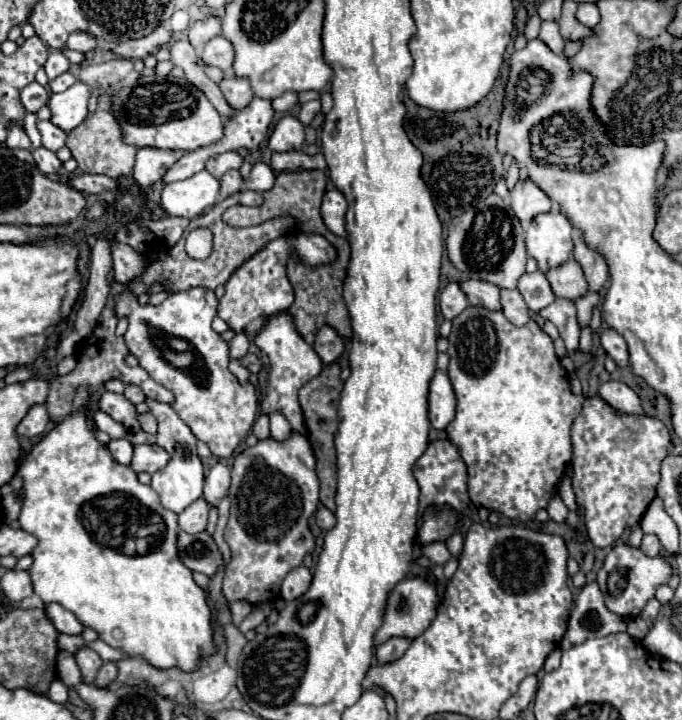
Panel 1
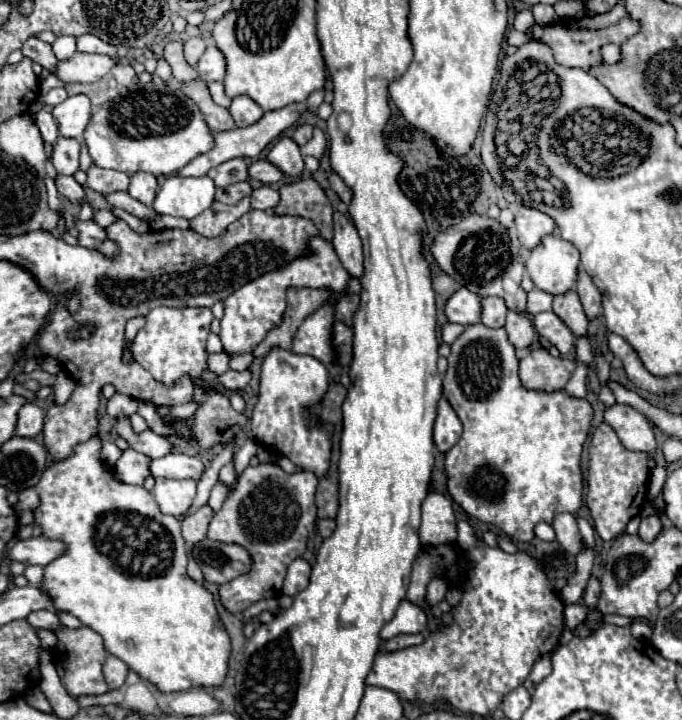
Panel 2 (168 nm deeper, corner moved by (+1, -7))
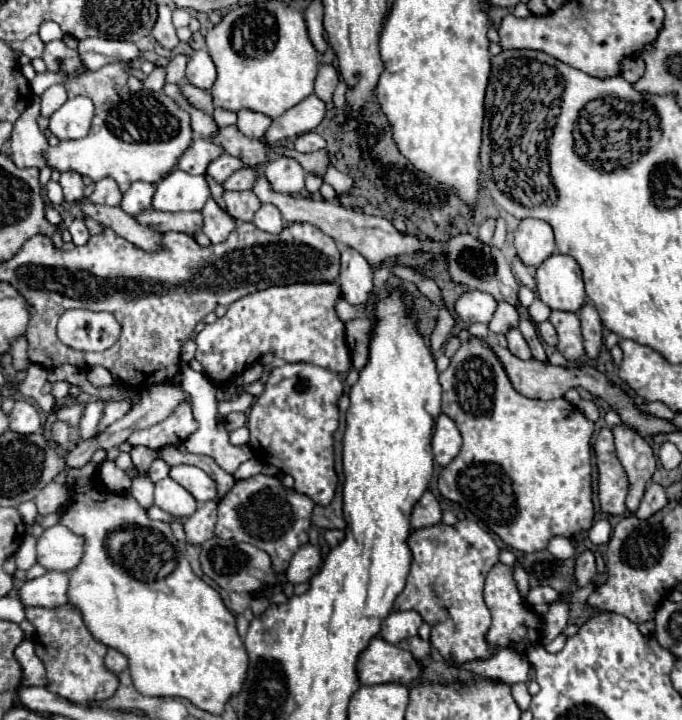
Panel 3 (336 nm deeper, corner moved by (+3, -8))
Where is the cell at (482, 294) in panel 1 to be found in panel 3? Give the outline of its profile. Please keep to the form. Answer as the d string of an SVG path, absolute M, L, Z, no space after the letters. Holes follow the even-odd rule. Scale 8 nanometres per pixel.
M500 300L498 306L496 306L496 312L494 312L494 316L492 316L490 324L488 324L488 328L494 334L506 334L510 328L518 326L518 316L520 314L518 314L518 310L514 306L510 306L504 300Z

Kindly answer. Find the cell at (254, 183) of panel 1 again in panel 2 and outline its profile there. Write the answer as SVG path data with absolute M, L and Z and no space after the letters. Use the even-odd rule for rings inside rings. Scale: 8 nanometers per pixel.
M260 187L260 189L254 189L252 191L252 209L260 209L260 211L272 211L278 201L280 201L280 195L278 191L274 191L272 187Z

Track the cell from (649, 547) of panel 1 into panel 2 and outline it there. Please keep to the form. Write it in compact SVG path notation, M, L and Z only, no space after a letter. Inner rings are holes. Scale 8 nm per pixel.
M648 515L646 519L642 519L638 533L640 533L642 539L648 539L648 543L650 543L652 539L656 539L656 535L660 533L660 529L662 529L660 515Z

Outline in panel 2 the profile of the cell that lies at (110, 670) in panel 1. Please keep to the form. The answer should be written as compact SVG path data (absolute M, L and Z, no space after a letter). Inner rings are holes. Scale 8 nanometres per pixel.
M108 655L106 663L104 663L104 677L106 677L110 689L122 687L126 681L126 675L128 675L128 665L122 659Z

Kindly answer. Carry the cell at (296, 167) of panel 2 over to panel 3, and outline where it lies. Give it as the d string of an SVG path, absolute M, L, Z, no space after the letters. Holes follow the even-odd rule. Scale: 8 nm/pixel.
M278 156L264 166L264 176L276 192L298 194L304 190L304 168L288 156Z

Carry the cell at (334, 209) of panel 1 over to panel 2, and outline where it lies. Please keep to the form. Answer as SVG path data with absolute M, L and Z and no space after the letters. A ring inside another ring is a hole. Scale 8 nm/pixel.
M334 213L334 215L336 215L336 223L334 223L332 247L338 253L344 269L352 277L360 279L364 275L364 255L362 255L360 235L342 213Z

